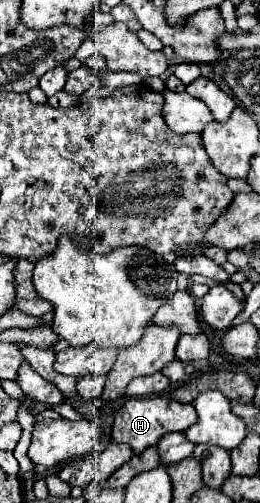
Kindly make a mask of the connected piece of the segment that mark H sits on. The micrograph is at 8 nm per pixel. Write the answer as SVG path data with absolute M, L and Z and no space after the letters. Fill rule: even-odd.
M153 396L153 398L131 398L115 416L113 424L113 440L117 444L127 444L133 448L135 454L141 454L145 448L155 446L161 436L169 432L185 432L189 426L197 422L197 412L193 404L179 404L167 396Z

